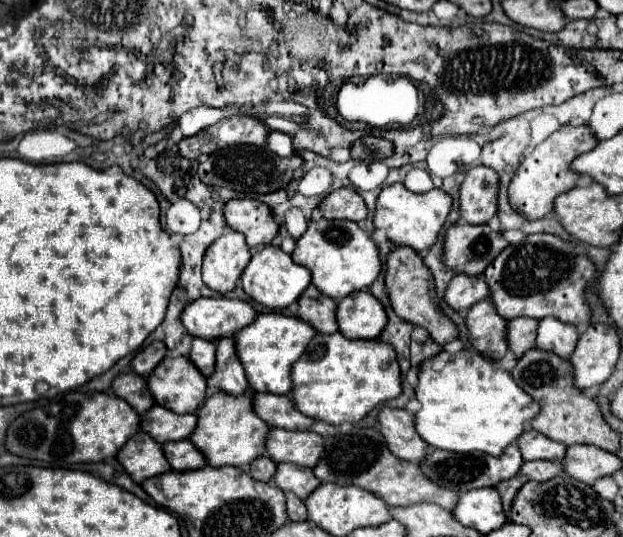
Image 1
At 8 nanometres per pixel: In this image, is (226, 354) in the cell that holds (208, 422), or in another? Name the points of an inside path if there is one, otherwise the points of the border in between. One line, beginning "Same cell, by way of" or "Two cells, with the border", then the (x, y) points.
Two cells, with the border (219, 390), (224, 391), (225, 393), (230, 393), (231, 395), (242, 395), (249, 388)

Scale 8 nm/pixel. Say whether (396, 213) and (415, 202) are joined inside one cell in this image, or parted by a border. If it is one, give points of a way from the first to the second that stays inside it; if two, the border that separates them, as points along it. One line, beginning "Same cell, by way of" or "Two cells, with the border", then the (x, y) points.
Same cell, by way of (405, 210)

